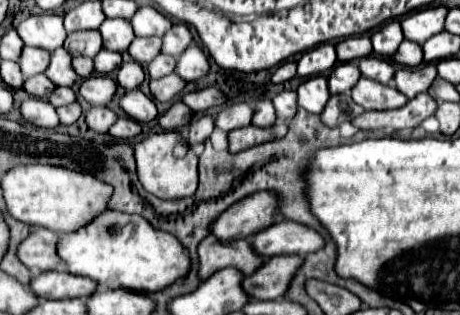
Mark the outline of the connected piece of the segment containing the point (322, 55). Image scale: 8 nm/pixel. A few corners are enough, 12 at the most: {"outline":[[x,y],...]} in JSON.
{"outline":[[323,43],[301,55],[299,77],[319,75],[337,63],[335,47]]}

